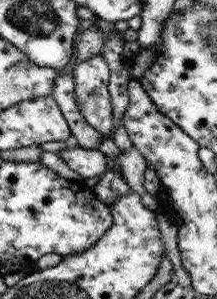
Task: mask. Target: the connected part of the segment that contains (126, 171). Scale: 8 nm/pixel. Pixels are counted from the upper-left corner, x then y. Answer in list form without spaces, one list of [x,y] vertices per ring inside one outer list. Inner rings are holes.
[[[130,147],[127,151],[122,152],[118,157],[108,159],[107,161],[108,167],[106,167],[104,173],[113,169],[114,163],[122,165],[123,179],[129,185],[129,188],[136,191],[140,197],[144,197],[144,205],[148,205],[149,207],[155,207],[157,205],[157,198],[148,194],[142,184],[148,164],[143,157],[143,154],[140,153],[136,147]]]

